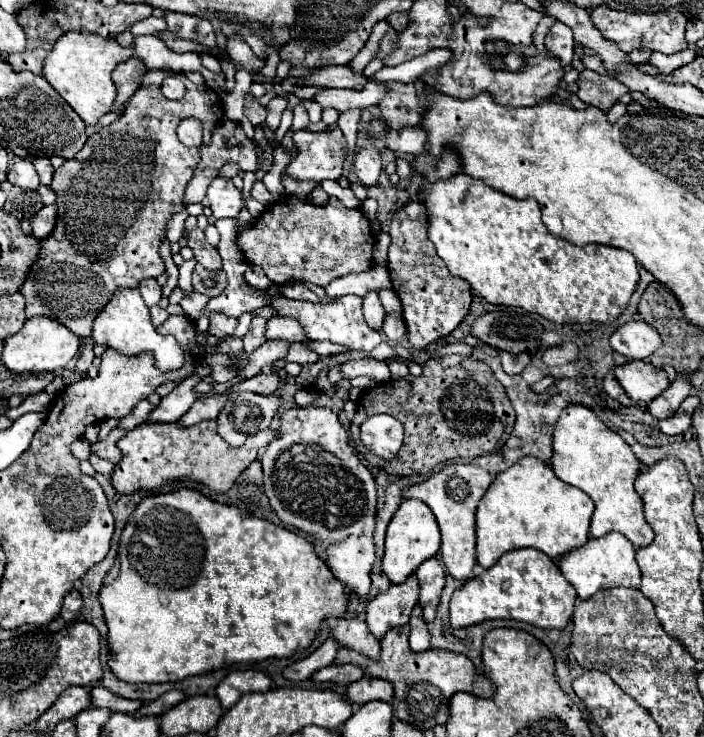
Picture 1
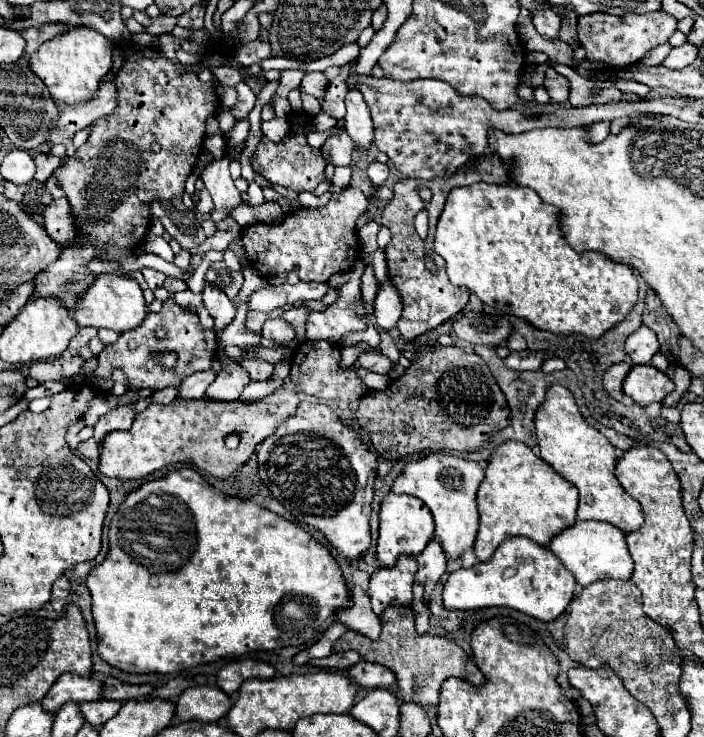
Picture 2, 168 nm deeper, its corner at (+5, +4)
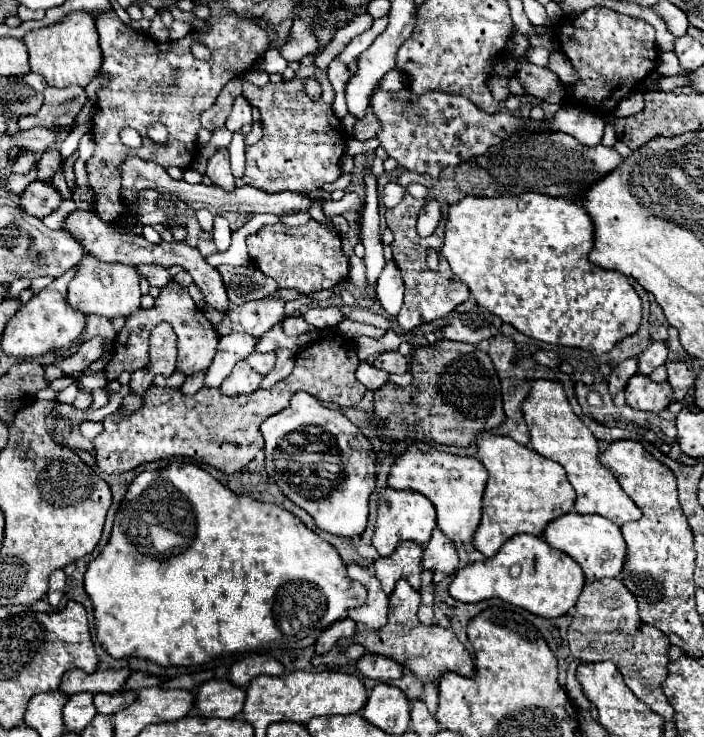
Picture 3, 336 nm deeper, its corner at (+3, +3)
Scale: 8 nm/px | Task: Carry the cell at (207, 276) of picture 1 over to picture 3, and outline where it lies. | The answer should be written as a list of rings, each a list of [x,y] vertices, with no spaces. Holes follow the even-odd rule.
[[[253,263],[241,265],[241,267],[219,265],[217,269],[219,269],[221,277],[223,277],[231,307],[243,305],[247,301],[263,299],[267,295],[273,295],[279,289],[275,279],[263,275],[259,271],[259,267],[253,265]]]

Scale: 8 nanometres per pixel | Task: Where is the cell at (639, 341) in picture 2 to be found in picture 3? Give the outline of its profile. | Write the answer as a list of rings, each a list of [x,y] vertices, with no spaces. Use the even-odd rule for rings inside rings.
[[[653,341],[641,355],[639,355],[639,373],[649,375],[655,367],[667,363],[667,347],[663,341]]]

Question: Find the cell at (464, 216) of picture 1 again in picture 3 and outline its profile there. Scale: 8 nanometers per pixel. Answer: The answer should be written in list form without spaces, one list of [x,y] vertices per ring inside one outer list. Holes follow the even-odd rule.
[[[539,193],[491,199],[465,197],[449,211],[445,245],[441,251],[451,271],[467,283],[475,301],[501,317],[501,321],[513,325],[527,337],[579,347],[599,356],[611,351],[625,337],[637,333],[641,323],[641,299],[625,275],[589,263],[587,255],[593,249],[593,235],[595,229],[589,213],[569,199],[555,199]]]

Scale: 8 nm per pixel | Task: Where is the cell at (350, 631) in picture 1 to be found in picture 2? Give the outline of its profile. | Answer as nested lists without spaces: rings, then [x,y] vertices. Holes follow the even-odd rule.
[[[355,586],[351,590],[351,600],[353,600],[353,606],[347,610],[341,610],[337,614],[337,620],[341,624],[345,624],[349,630],[359,632],[361,636],[365,636],[369,640],[377,640],[379,632],[381,632],[381,622],[369,606],[367,592],[361,590],[359,586]]]

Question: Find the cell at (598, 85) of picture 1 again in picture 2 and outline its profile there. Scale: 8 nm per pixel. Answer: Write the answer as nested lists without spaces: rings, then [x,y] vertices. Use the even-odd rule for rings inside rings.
[[[551,66],[545,74],[545,88],[549,90],[549,96],[553,102],[565,102],[569,98],[569,80],[561,74],[557,74]]]

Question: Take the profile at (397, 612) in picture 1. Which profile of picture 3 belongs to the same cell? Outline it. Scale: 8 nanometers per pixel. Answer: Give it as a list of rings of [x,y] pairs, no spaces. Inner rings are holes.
[[[403,541],[389,557],[379,557],[373,563],[375,575],[381,579],[383,591],[387,591],[387,595],[393,593],[393,587],[401,577],[405,577],[411,583],[411,587],[419,589],[421,571],[423,571],[421,555],[423,555],[423,547],[419,543]]]

